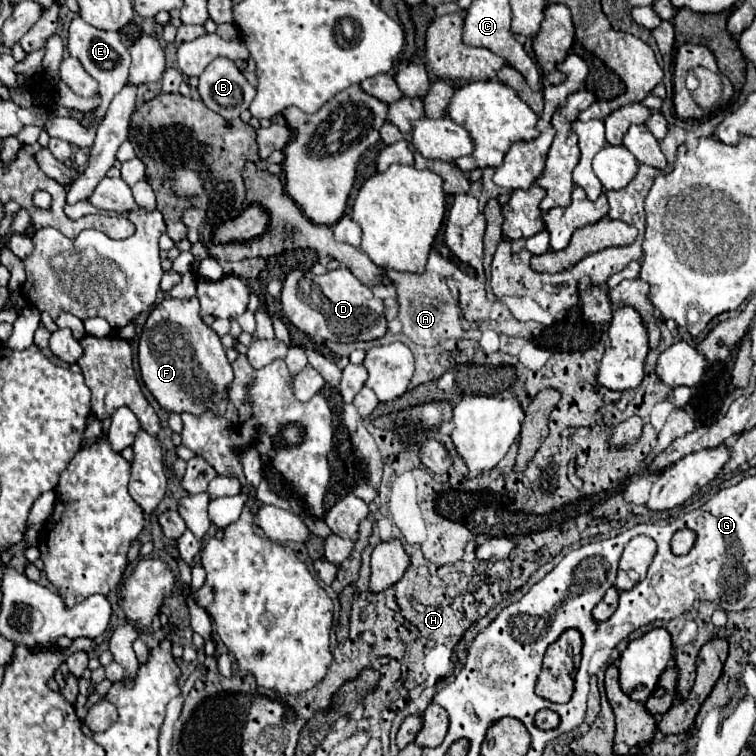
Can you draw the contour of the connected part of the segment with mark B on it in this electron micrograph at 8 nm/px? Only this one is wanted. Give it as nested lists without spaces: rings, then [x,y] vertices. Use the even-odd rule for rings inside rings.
[[[216,57],[204,69],[200,75],[198,91],[204,105],[224,119],[240,117],[240,113],[250,107],[256,95],[256,89],[228,57]]]

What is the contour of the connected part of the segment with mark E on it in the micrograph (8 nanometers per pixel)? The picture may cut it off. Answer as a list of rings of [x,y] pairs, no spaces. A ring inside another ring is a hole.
[[[76,17],[70,23],[70,31],[68,31],[68,51],[72,57],[80,59],[80,63],[84,65],[84,69],[98,81],[100,85],[100,95],[102,95],[102,103],[100,103],[95,112],[95,127],[98,127],[104,119],[109,108],[112,97],[126,85],[128,79],[128,69],[130,69],[130,53],[126,49],[126,45],[120,41],[120,35],[114,31],[100,31],[92,25],[88,25],[84,19]]]

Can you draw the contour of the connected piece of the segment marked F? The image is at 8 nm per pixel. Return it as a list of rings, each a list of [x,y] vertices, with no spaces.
[[[166,297],[156,305],[140,335],[138,363],[144,385],[168,413],[190,413],[198,417],[206,411],[214,415],[226,411],[232,367],[220,337],[200,319],[200,303],[196,297]]]

